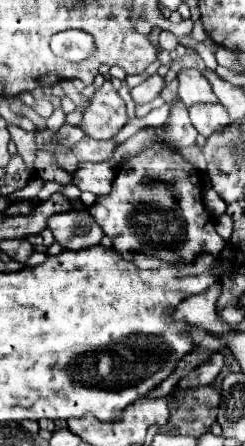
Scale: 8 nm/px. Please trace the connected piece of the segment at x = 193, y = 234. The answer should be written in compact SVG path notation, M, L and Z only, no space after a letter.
M155 142L149 150L123 162L111 194L97 198L89 212L101 224L105 236L111 238L113 248L123 252L123 256L141 252L141 248L153 256L157 256L157 250L165 250L167 262L181 260L191 264L203 252L221 254L227 244L215 232L215 220L203 206L201 172L163 142Z

